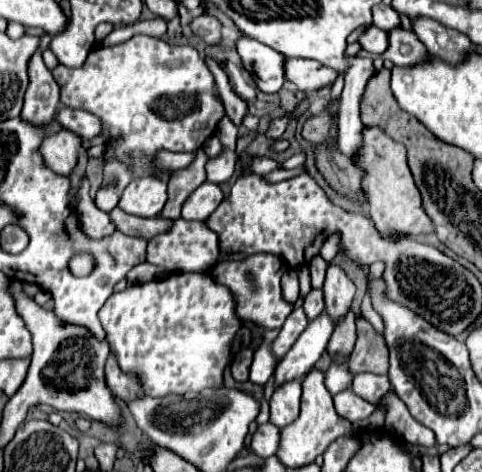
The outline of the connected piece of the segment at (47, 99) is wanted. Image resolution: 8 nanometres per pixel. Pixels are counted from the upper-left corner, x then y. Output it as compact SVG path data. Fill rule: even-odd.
M49 35L41 37L41 49L35 53L33 61L29 61L29 87L25 93L25 105L21 111L21 119L35 125L45 127L51 117L55 117L59 107L59 89L53 81L51 71L45 67L41 59L41 51L51 43Z

